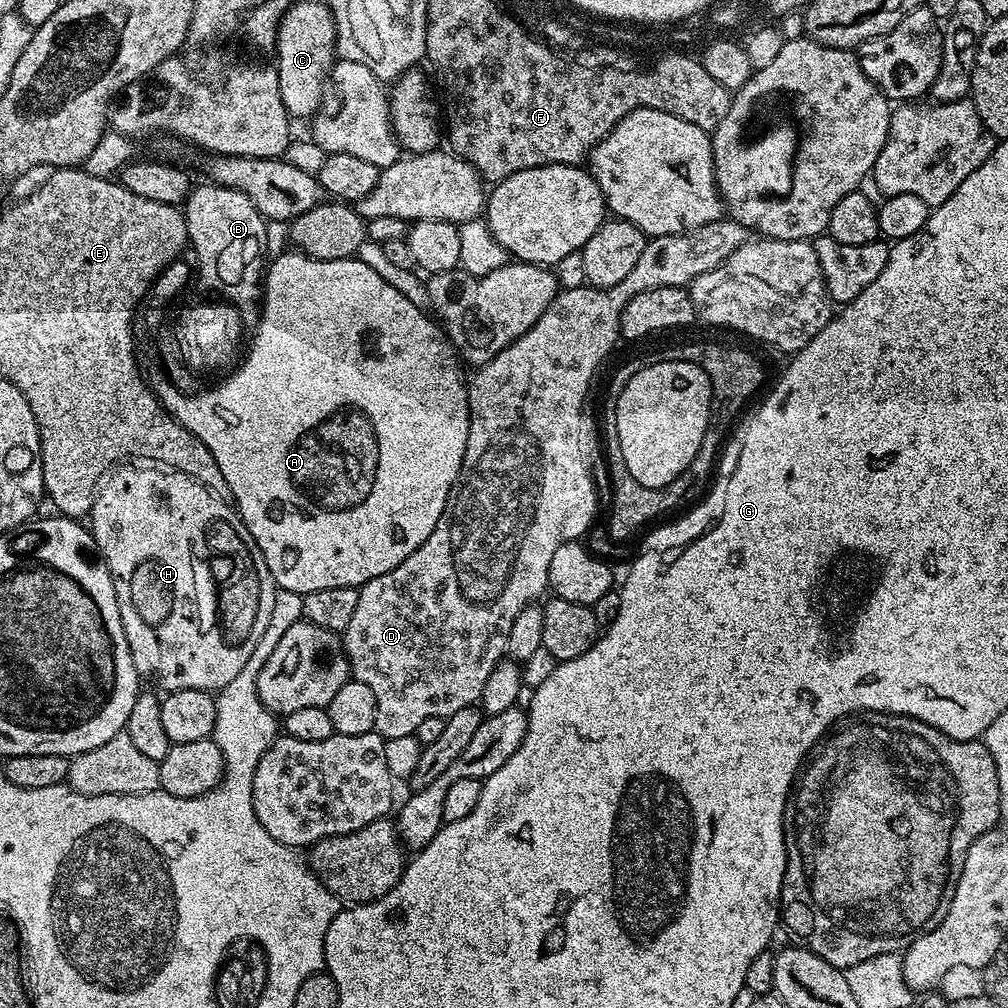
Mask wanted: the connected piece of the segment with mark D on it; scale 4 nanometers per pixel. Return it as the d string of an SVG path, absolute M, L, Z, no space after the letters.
M721 218L710 222L706 226L696 228L692 232L679 232L669 236L654 236L649 239L648 245L642 250L642 258L638 258L634 270L622 278L622 282L617 282L615 286L609 288L593 288L585 286L582 288L566 288L557 291L554 302L506 350L502 350L490 362L479 365L476 372L471 373L467 381L468 386L468 445L464 451L464 461L460 467L460 476L456 479L456 484L448 495L446 506L442 510L442 518L438 518L438 526L394 570L386 574L378 574L378 578L370 578L370 582L360 585L358 594L358 607L354 609L354 615L350 618L350 626L342 634L342 645L344 653L348 656L348 666L351 675L360 680L373 690L377 699L377 718L375 731L384 737L385 741L404 740L411 737L422 726L425 718L438 718L453 716L458 710L471 708L477 703L482 694L482 686L486 686L486 680L490 678L490 673L494 666L498 666L500 660L505 659L508 651L508 639L510 638L510 626L514 626L514 618L527 604L535 604L541 598L543 592L549 591L548 579L550 578L550 561L554 558L554 553L558 551L558 546L570 544L581 539L580 535L587 533L593 527L592 519L596 516L596 480L592 477L592 436L588 433L588 416L584 413L584 403L588 400L588 387L592 384L592 379L596 376L596 371L600 368L600 363L607 358L615 346L616 340L621 339L620 319L626 310L626 306L632 298L642 294L646 290L655 288L683 288L691 285L694 278L714 270L734 250L738 250L750 239L749 229L742 227L737 220L731 218Z

